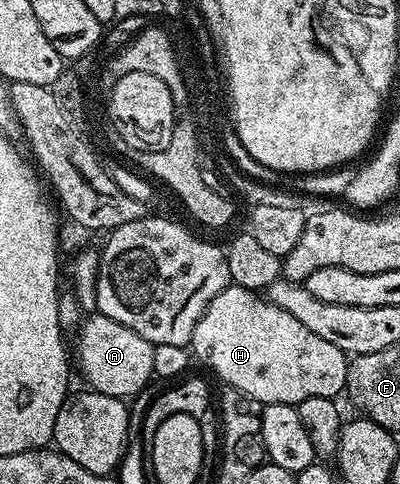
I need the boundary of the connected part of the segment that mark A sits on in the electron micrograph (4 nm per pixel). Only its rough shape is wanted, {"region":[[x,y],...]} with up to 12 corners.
{"region":[[93,312],[75,334],[84,385],[131,399],[154,377],[152,344]]}

